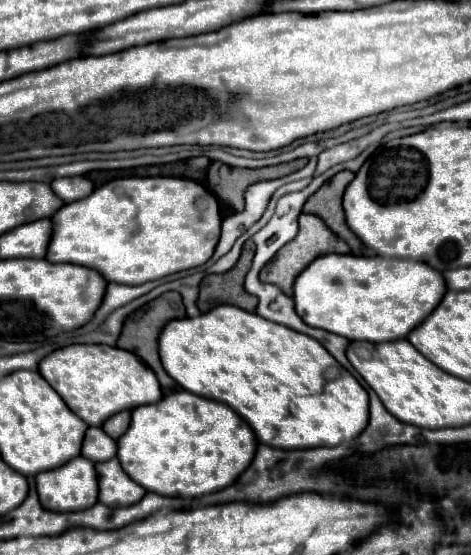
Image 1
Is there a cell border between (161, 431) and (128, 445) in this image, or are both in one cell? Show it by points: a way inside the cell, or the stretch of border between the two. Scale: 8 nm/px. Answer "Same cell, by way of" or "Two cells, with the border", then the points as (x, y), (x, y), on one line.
Same cell, by way of (143, 436)

